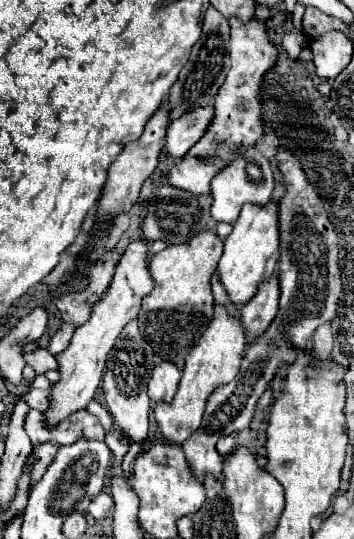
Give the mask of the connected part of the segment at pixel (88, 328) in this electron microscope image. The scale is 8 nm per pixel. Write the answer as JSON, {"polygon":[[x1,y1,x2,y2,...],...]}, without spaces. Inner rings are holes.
{"polygon":[[144,240,132,242,124,250,124,254,116,266,112,284,106,290,106,294,102,296,102,300,94,306,90,320,74,332,68,348,56,356,60,380,50,386,48,410,42,412,44,414,44,426,48,430,54,430,70,414,86,408,88,402,94,398,94,394,100,386,100,380,102,380,104,362,106,362,108,352,112,350,122,328,138,316,142,298,154,288,154,282,152,282,152,276,148,270,148,252,150,250,148,250,148,244]]}

